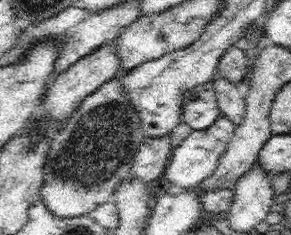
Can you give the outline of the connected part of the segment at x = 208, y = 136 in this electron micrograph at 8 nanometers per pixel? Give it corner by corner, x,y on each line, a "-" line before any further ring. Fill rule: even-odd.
221,113
218,121
213,123
209,128
193,130
189,137
178,146
172,147
172,157
165,169
164,182
169,184
173,189
182,191
201,185
217,169
219,160
236,129
237,126
231,120
227,120
227,117

